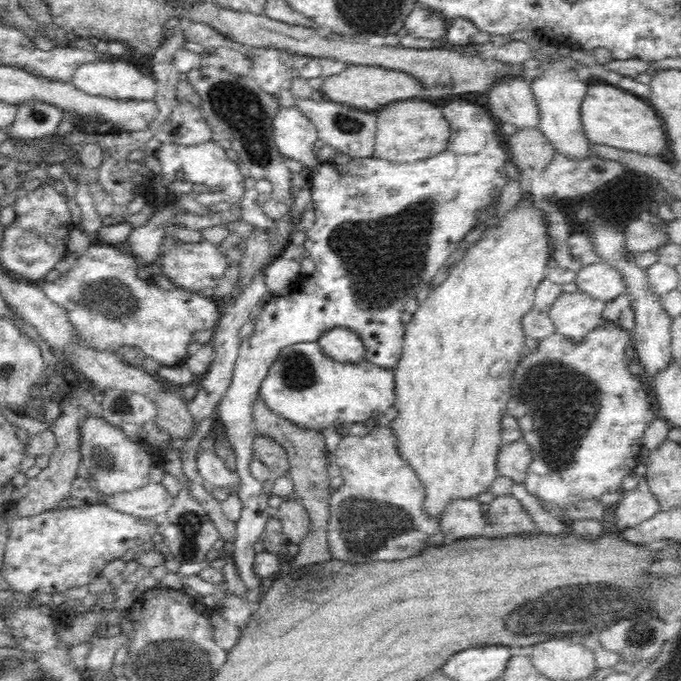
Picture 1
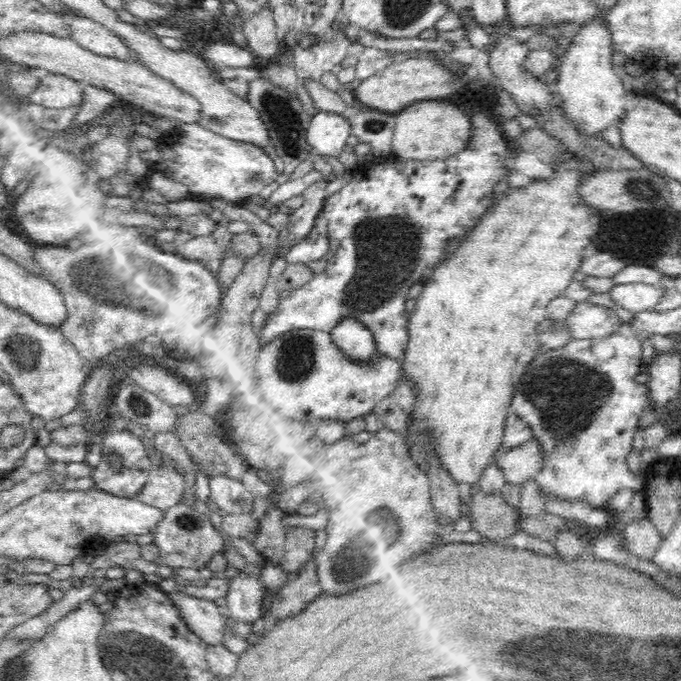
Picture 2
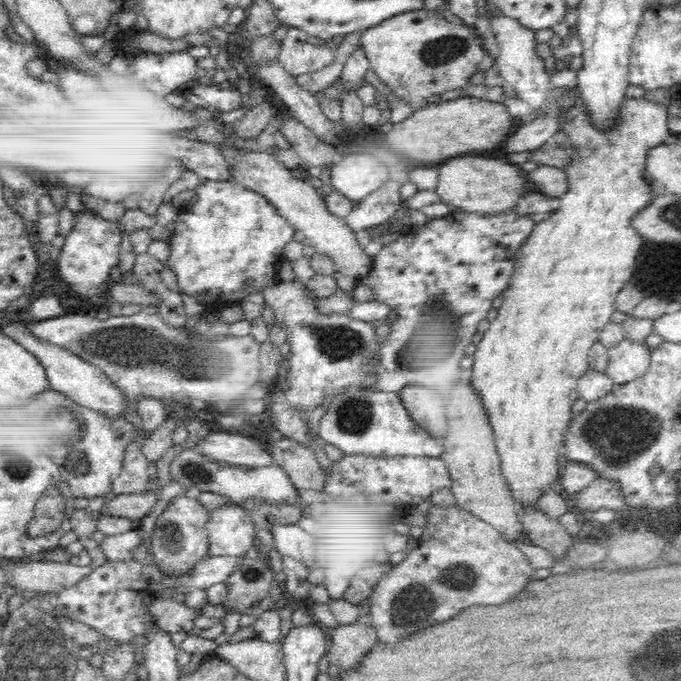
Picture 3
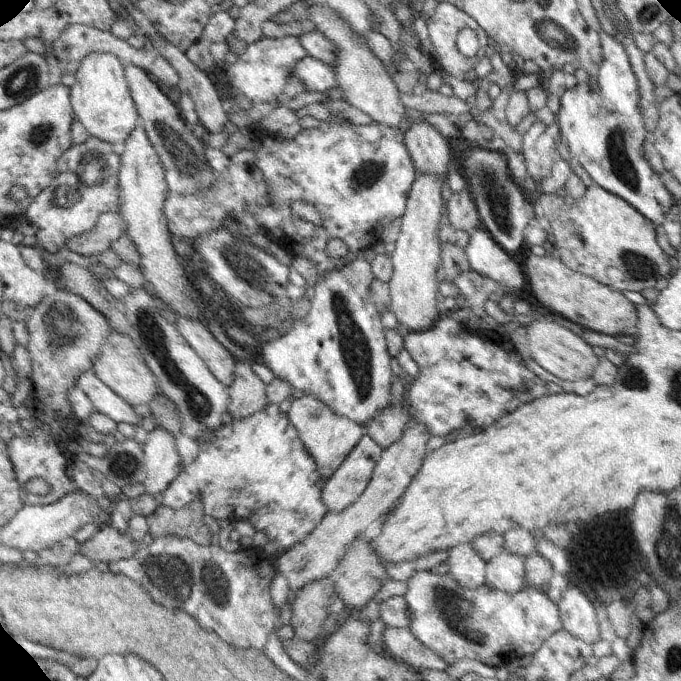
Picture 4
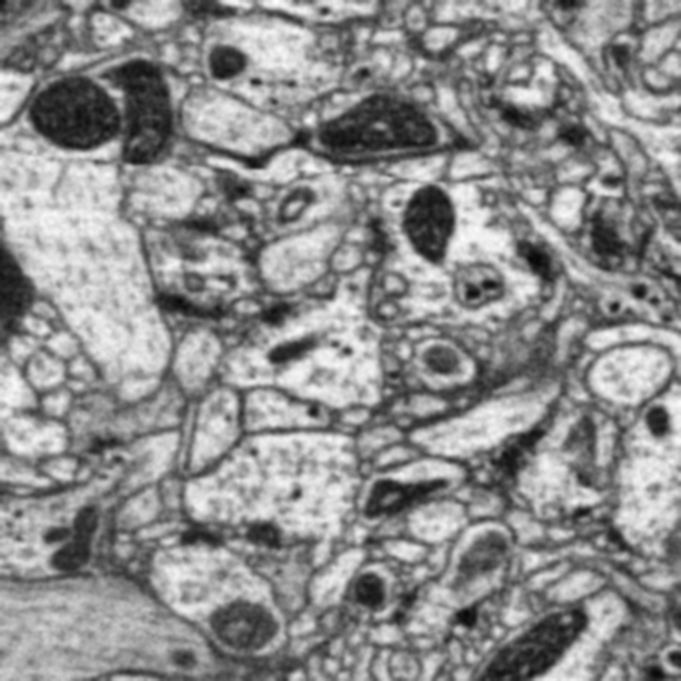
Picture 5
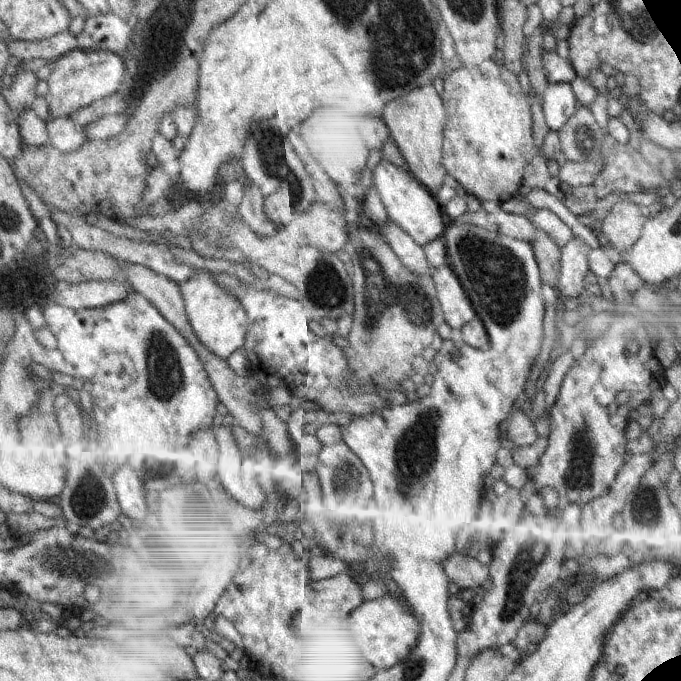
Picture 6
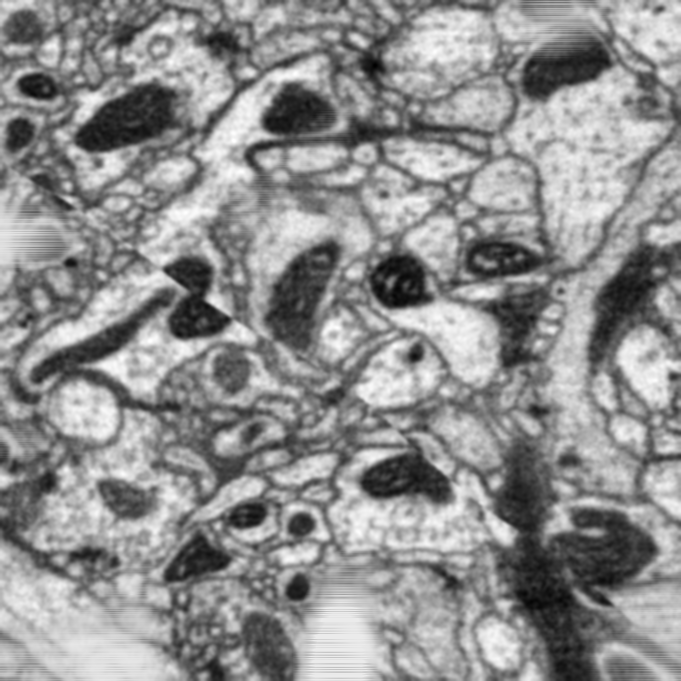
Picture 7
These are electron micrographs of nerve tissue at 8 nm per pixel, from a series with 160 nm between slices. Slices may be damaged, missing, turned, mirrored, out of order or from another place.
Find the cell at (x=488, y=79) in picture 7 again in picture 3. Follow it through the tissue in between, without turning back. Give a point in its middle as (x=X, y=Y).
(x=466, y=126)

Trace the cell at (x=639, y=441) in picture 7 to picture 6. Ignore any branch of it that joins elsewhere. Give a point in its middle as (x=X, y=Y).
(x=62, y=134)

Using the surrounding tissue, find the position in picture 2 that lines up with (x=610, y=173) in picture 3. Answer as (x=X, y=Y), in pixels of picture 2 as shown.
(x=587, y=136)

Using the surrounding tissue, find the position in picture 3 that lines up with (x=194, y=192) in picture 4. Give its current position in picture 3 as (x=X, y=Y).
(x=140, y=358)

